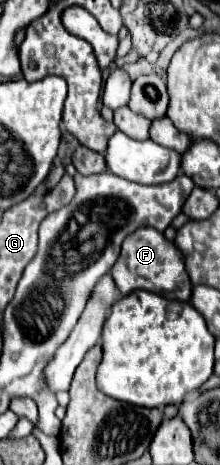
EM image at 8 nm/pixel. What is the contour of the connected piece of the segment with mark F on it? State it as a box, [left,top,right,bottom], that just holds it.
[110,228,192,300]

